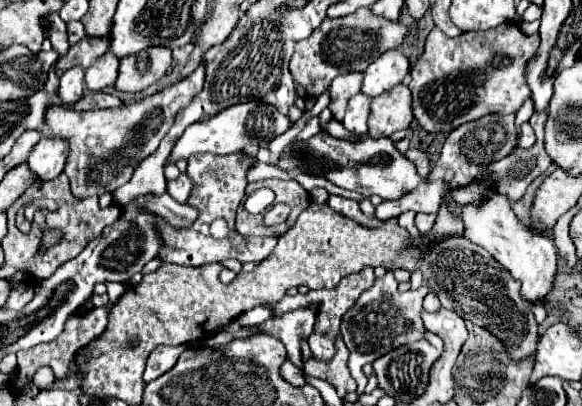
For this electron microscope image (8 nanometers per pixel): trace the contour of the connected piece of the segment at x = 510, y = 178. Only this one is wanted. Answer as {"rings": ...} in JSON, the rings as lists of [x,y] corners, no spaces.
{"rings":[[[534,112],[530,118],[530,124],[536,132],[536,142],[528,150],[514,150],[506,158],[492,162],[488,168],[484,168],[478,176],[476,182],[480,180],[492,180],[494,190],[504,194],[510,202],[516,202],[520,196],[524,196],[526,188],[530,182],[546,172],[546,168],[552,164],[548,160],[548,154],[544,152],[544,116],[546,112]]]}

